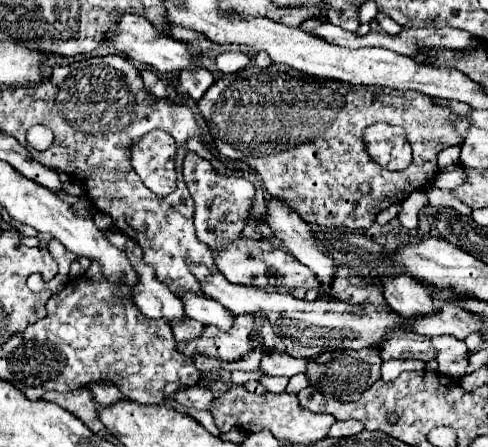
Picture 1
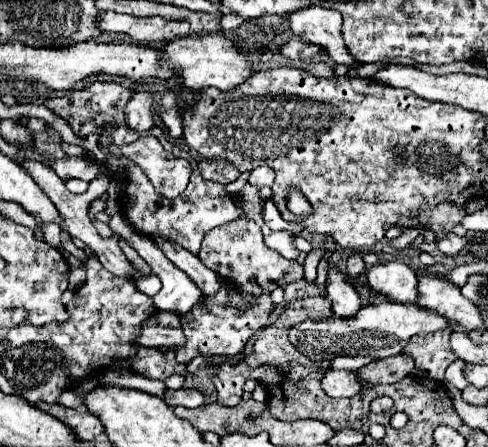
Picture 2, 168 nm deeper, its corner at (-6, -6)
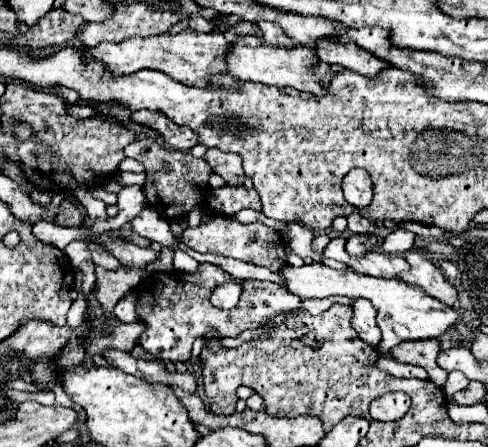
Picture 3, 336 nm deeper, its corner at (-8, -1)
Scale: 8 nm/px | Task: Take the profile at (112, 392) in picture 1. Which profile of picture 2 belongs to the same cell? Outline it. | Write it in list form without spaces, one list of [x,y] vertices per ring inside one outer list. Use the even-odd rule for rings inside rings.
[[[64,391],[60,397],[58,397],[58,403],[64,405],[64,407],[84,407],[84,395],[82,397],[76,397],[72,391]]]

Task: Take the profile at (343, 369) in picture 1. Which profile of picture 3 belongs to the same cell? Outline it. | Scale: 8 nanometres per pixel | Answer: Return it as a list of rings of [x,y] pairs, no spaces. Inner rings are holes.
[[[406,340],[400,342],[400,346],[394,346],[390,350],[390,356],[402,364],[422,366],[428,372],[428,378],[442,388],[448,374],[446,370],[440,370],[436,362],[438,352],[440,352],[440,344],[436,340]]]

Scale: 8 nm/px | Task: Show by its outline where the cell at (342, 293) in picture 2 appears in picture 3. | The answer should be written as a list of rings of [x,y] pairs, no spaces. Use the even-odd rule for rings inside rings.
[[[352,298],[352,328],[358,332],[358,336],[376,346],[380,342],[380,330],[376,326],[376,310],[368,300]]]

